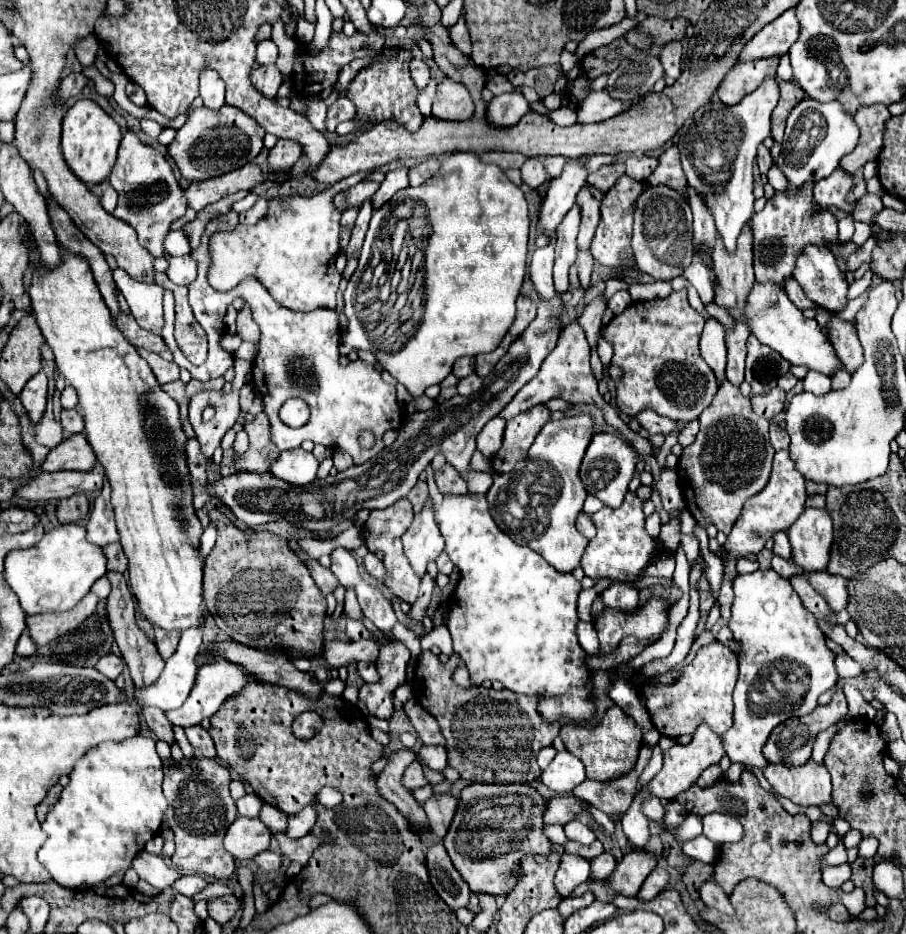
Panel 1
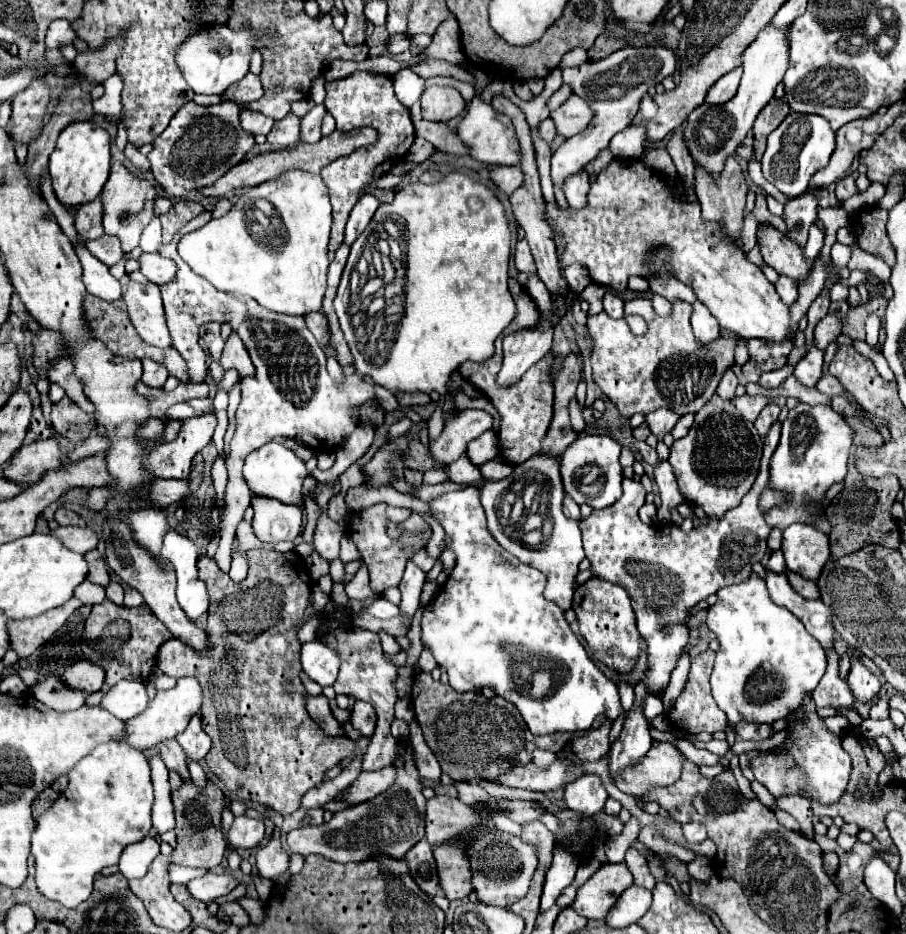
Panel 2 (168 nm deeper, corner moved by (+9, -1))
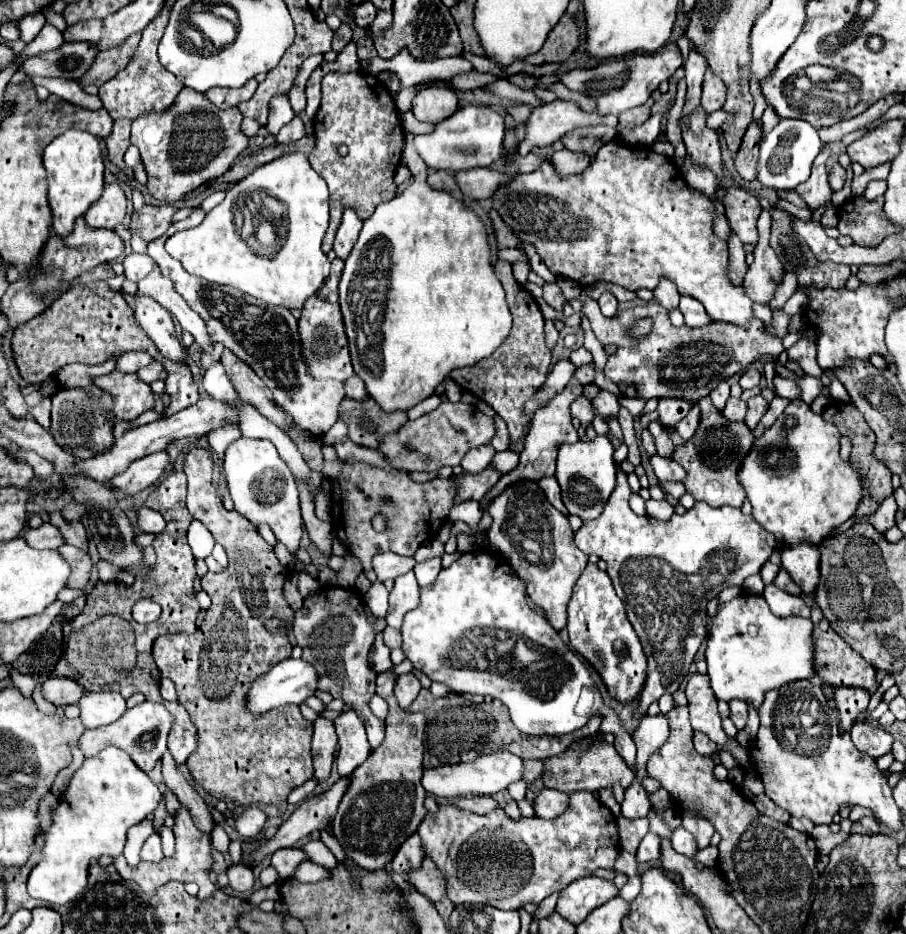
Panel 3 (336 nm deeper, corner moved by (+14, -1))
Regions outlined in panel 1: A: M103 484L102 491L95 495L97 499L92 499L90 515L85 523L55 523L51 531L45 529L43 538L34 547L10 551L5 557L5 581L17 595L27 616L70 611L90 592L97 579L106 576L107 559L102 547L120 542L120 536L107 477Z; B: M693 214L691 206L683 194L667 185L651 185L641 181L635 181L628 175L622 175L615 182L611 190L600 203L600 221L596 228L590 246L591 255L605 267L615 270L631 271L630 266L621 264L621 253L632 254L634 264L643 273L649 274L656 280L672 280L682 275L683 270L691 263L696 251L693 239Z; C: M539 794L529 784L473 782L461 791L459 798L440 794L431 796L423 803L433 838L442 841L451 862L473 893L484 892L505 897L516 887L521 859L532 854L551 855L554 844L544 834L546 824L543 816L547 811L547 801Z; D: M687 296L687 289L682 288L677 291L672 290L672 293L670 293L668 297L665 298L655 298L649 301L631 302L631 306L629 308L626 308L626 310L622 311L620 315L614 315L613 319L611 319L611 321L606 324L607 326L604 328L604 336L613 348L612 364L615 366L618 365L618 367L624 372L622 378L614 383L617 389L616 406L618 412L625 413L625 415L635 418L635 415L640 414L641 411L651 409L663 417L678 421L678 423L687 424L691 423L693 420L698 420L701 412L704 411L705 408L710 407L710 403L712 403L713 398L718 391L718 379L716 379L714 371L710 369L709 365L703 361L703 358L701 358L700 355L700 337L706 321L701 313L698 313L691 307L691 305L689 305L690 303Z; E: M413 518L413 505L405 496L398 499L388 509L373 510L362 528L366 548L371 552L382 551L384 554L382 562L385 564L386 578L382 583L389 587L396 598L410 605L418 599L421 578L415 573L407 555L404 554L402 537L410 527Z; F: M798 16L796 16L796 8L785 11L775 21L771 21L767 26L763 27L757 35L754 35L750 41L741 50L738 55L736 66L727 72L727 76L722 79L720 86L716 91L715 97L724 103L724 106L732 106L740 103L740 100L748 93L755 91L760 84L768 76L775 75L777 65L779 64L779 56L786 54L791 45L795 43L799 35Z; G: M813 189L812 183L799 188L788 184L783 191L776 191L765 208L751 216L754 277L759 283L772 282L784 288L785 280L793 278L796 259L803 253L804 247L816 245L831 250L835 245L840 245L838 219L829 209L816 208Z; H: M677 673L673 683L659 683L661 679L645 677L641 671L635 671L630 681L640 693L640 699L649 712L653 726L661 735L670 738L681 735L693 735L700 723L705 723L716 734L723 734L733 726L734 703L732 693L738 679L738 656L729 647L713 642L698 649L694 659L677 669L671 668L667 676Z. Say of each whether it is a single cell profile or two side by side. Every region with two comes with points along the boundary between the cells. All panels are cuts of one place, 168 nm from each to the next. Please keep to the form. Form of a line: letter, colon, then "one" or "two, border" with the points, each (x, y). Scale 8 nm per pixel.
A: two, border (85, 523), (86, 538), (101, 547)
B: two, border (646, 184), (638, 194), (633, 206), (630, 236), (630, 249), (632, 253)
C: two, border (458, 798), (455, 812), (442, 840)
D: one
E: one
F: two, border (778, 57), (774, 55), (757, 58), (736, 65)
G: one
H: one

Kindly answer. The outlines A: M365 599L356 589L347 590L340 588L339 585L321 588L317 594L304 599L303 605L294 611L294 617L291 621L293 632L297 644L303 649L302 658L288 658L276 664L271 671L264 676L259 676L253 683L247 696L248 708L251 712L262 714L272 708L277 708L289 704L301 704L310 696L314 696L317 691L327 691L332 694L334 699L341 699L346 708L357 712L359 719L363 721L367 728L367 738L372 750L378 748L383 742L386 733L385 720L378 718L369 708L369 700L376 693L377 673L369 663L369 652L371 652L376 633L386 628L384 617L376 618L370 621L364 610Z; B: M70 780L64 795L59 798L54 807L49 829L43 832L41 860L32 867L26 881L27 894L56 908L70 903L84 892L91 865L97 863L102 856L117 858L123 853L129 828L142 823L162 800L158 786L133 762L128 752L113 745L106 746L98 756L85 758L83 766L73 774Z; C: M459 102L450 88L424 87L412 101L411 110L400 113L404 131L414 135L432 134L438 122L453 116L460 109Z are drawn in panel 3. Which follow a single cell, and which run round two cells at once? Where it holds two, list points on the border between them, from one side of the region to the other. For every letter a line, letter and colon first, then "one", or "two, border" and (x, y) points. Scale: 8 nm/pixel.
A: two, border (301, 659), (307, 660), (316, 670), (319, 676), (318, 690)
B: one
C: two, border (410, 110), (419, 120), (428, 121), (434, 125)

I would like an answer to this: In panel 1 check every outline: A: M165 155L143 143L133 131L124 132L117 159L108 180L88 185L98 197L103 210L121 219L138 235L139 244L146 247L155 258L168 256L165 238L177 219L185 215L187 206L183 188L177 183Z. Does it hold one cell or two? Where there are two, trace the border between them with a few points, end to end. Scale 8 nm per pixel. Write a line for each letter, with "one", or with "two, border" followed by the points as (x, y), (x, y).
A: two, border (108, 179), (118, 195), (117, 202), (111, 211), (112, 213)

